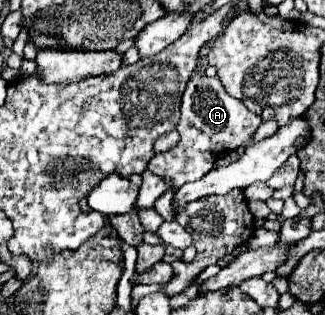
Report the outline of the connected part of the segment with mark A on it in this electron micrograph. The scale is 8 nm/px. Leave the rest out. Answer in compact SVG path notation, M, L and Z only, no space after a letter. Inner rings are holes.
M206 75L192 77L188 81L188 87L182 95L180 111L182 115L176 125L176 131L180 133L180 143L166 153L154 155L148 163L148 169L154 175L168 177L176 187L202 178L206 171L210 171L210 153L218 157L222 153L238 149L252 137L252 133L262 123L262 119L256 117L256 113L252 113L244 103L240 103L240 99L228 95L224 85L220 85L218 77ZM196 165L200 167L200 172L194 172Z

